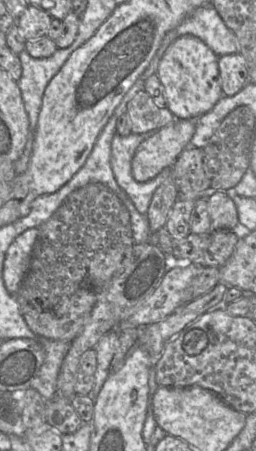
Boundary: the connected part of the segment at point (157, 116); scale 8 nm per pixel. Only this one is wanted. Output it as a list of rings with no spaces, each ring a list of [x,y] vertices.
[[[144,90],[127,103],[127,115],[134,134],[157,131],[176,120],[167,107],[159,108]]]

